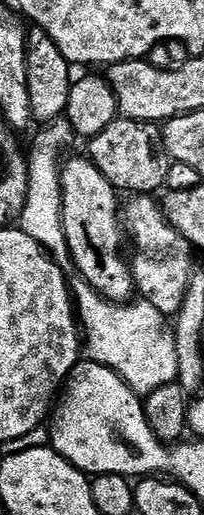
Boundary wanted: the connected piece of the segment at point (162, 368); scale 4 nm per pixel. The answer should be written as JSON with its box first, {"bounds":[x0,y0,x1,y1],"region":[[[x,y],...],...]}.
{"bounds":[19,151,179,399],"region":[[[45,151],[41,157],[30,156],[28,162],[27,199],[23,203],[19,228],[31,235],[35,243],[42,245],[53,262],[65,270],[75,312],[83,330],[83,345],[87,350],[88,360],[115,371],[129,384],[131,391],[135,391],[142,399],[159,387],[167,387],[167,383],[176,381],[179,375],[179,355],[175,355],[175,339],[172,328],[167,324],[166,314],[155,311],[151,303],[143,300],[117,305],[114,301],[103,299],[103,295],[99,295],[99,291],[95,291],[91,283],[81,279],[71,259],[67,235],[63,231],[63,156],[57,151]]]}

